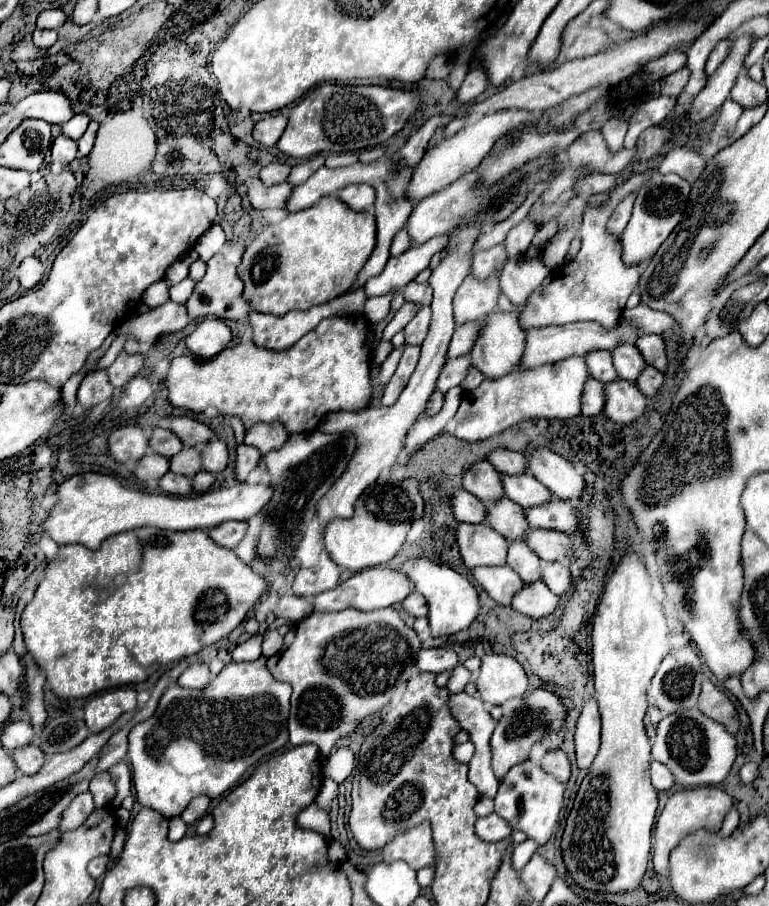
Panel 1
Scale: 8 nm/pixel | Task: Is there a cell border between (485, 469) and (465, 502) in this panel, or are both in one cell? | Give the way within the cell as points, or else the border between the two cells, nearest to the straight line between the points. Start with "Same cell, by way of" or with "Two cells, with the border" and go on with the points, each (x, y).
Two cells, with the border (461, 487), (464, 490), (470, 492), (470, 494), (476, 496), (476, 498), (482, 500), (482, 502), (485, 503), (485, 505), (487, 505)

